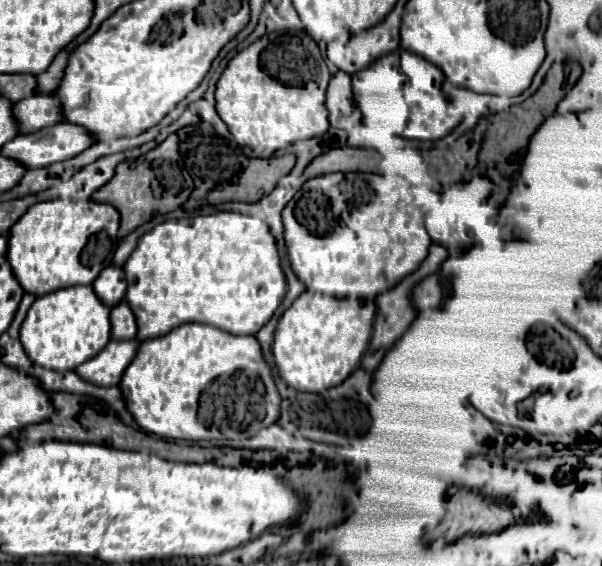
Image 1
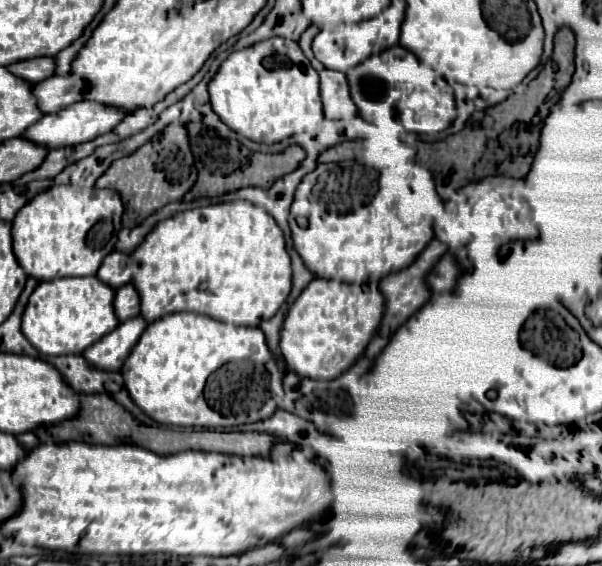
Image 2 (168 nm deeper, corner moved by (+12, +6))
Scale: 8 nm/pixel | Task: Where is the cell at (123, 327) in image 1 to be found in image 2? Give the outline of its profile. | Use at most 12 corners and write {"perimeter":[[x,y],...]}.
{"perimeter":[[134,283],[116,291],[120,321],[140,313],[140,297]]}

